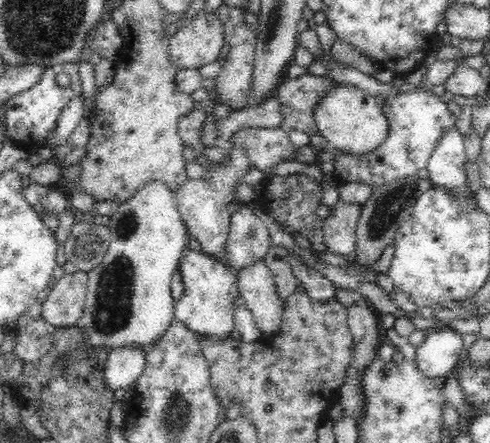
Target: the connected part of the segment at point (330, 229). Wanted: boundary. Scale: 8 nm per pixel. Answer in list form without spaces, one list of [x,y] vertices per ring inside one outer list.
[[[336,202],[331,214],[323,220],[325,248],[332,254],[351,257],[357,246],[356,227],[363,205]]]

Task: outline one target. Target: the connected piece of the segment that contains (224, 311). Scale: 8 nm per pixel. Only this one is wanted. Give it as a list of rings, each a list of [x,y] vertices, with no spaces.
[[[184,249],[176,268],[180,271],[184,283],[182,298],[175,302],[175,318],[184,323],[194,334],[205,338],[230,337],[234,330],[233,302],[240,296],[236,273],[222,260],[215,260],[200,251]]]

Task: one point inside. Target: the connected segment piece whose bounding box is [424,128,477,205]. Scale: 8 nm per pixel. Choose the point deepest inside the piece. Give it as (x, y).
(445, 167)

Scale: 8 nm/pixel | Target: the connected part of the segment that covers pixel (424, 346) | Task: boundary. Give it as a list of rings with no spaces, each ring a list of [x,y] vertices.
[[[452,329],[436,330],[418,346],[415,364],[427,378],[450,377],[462,351],[463,335]]]

